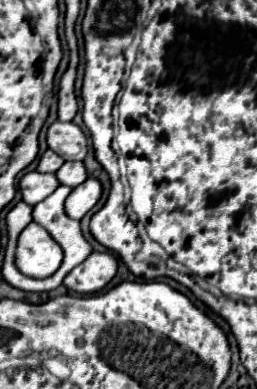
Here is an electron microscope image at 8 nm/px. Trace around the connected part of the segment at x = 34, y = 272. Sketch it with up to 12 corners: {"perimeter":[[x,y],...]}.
{"perimeter":[[36,222],[20,234],[16,266],[48,278],[64,252]]}

